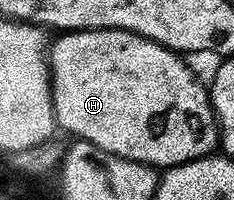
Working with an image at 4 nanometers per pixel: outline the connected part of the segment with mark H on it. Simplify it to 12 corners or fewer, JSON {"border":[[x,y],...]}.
{"border":[[121,28],[47,53],[57,125],[167,170],[218,148],[210,92]]}

